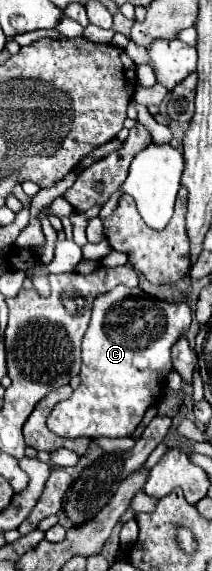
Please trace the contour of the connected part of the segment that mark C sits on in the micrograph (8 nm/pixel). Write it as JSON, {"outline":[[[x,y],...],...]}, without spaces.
{"outline":[[[118,285],[108,293],[102,293],[94,299],[92,319],[82,339],[82,369],[80,369],[80,387],[72,397],[60,401],[50,417],[48,429],[60,437],[130,437],[150,405],[156,405],[164,393],[164,381],[172,371],[172,345],[178,337],[188,331],[192,323],[192,309],[186,301],[168,303],[156,297],[150,297],[140,287]]]}

